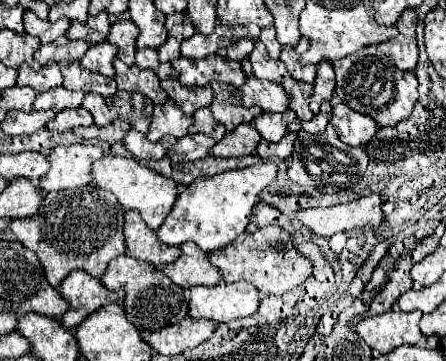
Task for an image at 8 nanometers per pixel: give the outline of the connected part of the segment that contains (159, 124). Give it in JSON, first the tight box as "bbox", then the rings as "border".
{"bbox":[147,100,193,142],"border":[[[167,100],[167,102],[155,106],[147,138],[149,138],[149,142],[159,142],[165,136],[175,136],[179,140],[189,132],[191,124],[193,124],[193,118],[185,116],[179,110],[179,106],[175,106],[175,102]]]}

